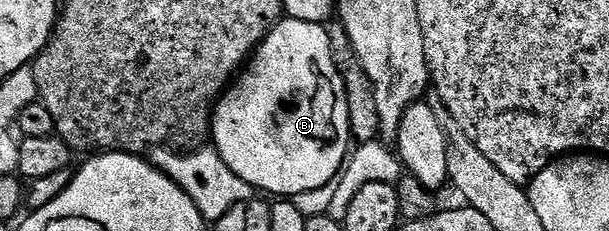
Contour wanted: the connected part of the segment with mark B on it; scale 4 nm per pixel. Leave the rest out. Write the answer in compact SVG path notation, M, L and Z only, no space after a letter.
M283 17L278 20L274 28L266 34L266 39L263 41L262 46L254 52L248 66L237 76L236 82L227 87L223 91L221 99L215 103L212 112L212 147L217 151L219 157L223 159L224 164L228 165L229 169L232 169L236 177L242 178L247 185L257 189L259 192L267 191L267 193L262 192L267 196L298 197L294 195L306 195L309 191L320 190L321 187L327 186L326 188L329 188L337 180L348 158L352 140L350 138L350 126L348 125L348 101L346 100L344 81L340 77L334 54L330 48L328 30L323 24L310 24L308 21L294 20L289 17Z

